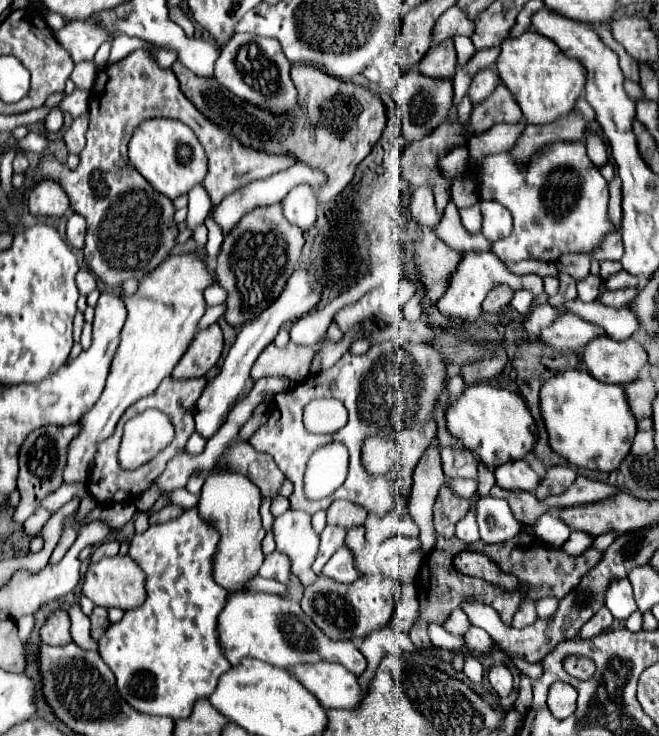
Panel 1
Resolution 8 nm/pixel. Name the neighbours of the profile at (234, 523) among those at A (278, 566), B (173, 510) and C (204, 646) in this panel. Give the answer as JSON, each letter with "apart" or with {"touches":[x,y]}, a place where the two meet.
{"A":{"touches":[261,565]},"B":"apart","C":{"touches":[216,550]}}

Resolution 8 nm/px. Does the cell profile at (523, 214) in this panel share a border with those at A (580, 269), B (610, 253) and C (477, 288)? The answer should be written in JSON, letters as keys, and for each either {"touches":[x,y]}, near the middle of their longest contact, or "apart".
{"A":{"touches":[573,253]},"B":{"touches":[603,241]},"C":{"touches":[497,257]}}

